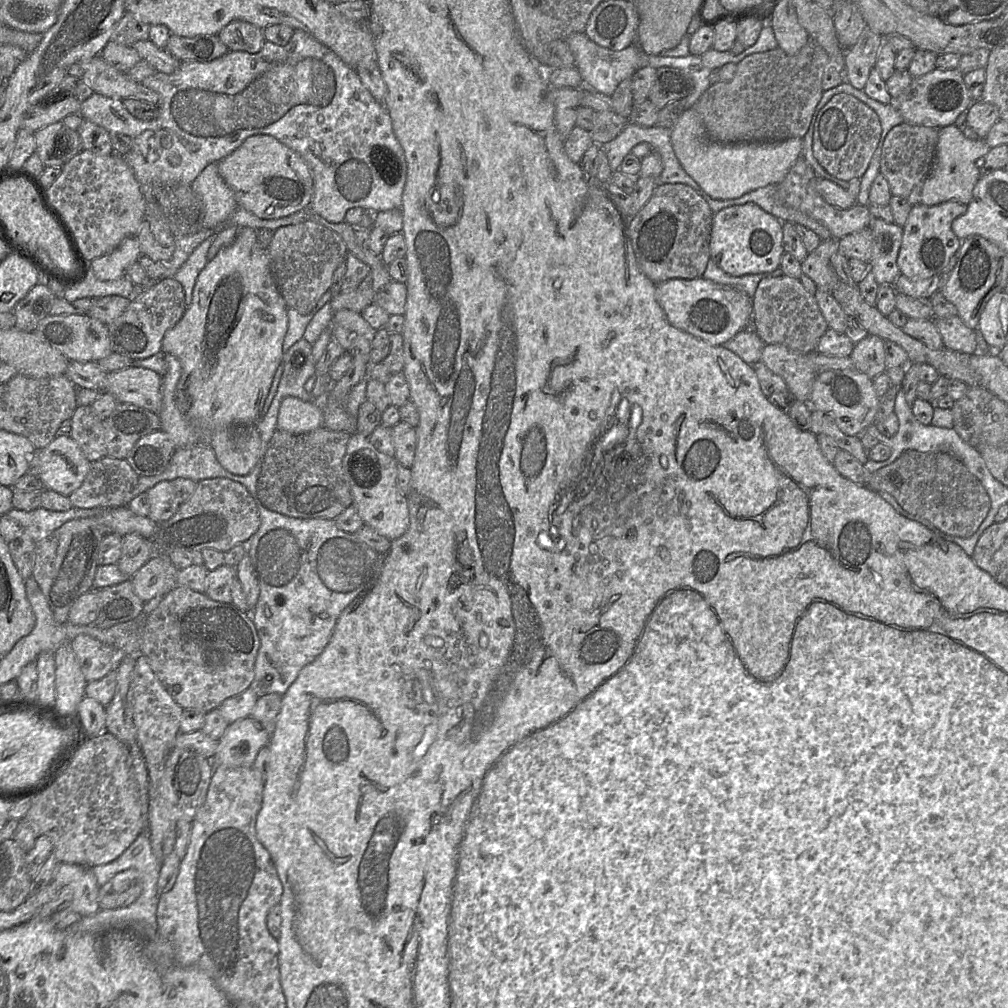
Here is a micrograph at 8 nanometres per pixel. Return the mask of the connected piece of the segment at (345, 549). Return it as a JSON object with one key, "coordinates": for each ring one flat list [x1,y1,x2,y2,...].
{"coordinates":[[259,461,252,471,244,476,236,475,223,477,229,480,238,482,242,484,254,498,256,505,258,507,259,516,260,516,260,526,256,533,252,535,243,545,245,553,249,556,253,574,259,584,260,593,257,604,254,610,251,612,252,620,255,624,259,639,260,639,260,648,257,653,257,657,254,664,254,679,248,689,251,689,258,698,270,694,277,693,283,695,289,686,296,680,301,669,307,664,314,661,324,650,328,644,336,622,341,614,341,612,358,596,365,592,370,586,373,580,373,565,377,562,378,553,362,542,354,534,344,532,339,529,334,520,331,519,300,519,289,517,278,512,271,511,267,509,261,501,258,499,257,495,257,480,259,478,262,468,262,463]]}

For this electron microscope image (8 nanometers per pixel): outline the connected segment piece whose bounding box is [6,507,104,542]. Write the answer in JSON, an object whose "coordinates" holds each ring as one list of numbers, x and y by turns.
{"coordinates":[[72,507,68,511,50,511,37,508,31,511,11,509,6,514,16,521,34,542,40,541,69,520,92,517,104,508,80,509]]}

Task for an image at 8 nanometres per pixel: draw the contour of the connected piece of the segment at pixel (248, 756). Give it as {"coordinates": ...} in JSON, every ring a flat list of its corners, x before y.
{"coordinates":[[252,717,237,720,229,724,218,739,212,762,214,765,250,767,258,752,269,743,270,736]]}

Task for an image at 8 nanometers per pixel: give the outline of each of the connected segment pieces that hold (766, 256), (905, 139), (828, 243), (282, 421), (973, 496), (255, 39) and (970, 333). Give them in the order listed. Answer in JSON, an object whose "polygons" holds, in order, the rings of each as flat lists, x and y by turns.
{"polygons":[[[755,203,726,207,714,214,712,220,711,259,734,277,773,272,780,267,784,253,782,227,783,222]],[[903,122,891,128,884,140,880,157,880,173,888,181,891,194,904,198,912,206,919,203,924,182,930,173,936,152,938,132,937,127,911,125]],[[822,240,820,245,801,263,802,273,808,276,817,289,831,292,840,280,832,268,831,257,838,251,838,240]],[[288,396,280,405,277,430,291,434,303,434,323,427,323,412,309,401]],[[906,450,893,463,871,473,867,486,875,492,892,495,905,511,961,538,972,536,991,508,990,497,981,482,947,452]],[[235,20,226,25,218,37,229,51,258,53,265,42,263,30,244,21]],[[958,315,933,320,946,348,968,355,978,353,976,329,968,328]]]}

